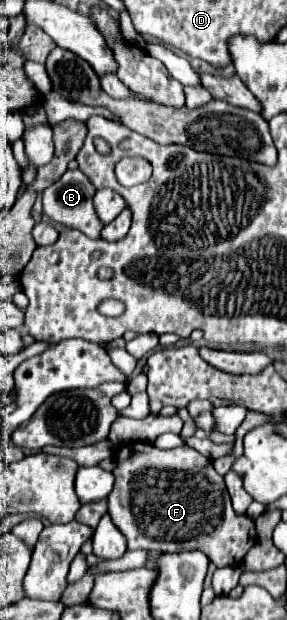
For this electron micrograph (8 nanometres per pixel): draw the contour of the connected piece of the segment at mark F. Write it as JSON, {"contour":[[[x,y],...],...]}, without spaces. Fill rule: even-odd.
{"contour":[[[142,441],[138,443],[128,443],[128,445],[122,445],[118,451],[116,451],[116,463],[118,467],[114,469],[114,491],[110,491],[108,495],[108,513],[114,521],[114,525],[120,529],[120,533],[126,537],[128,541],[128,551],[134,551],[134,549],[146,549],[146,551],[158,551],[158,553],[176,553],[176,551],[192,551],[192,549],[200,549],[202,553],[208,555],[208,559],[216,565],[216,567],[238,567],[244,559],[244,555],[254,547],[256,543],[256,531],[254,531],[254,521],[248,517],[248,515],[238,515],[234,513],[232,509],[232,503],[230,503],[230,497],[228,497],[228,491],[226,491],[226,485],[224,485],[224,479],[214,471],[212,467],[212,461],[204,455],[200,455],[198,451],[190,449],[190,447],[176,447],[176,449],[168,449],[168,451],[162,451],[154,445],[144,445]]]}

